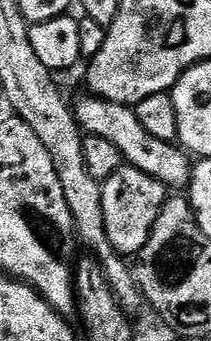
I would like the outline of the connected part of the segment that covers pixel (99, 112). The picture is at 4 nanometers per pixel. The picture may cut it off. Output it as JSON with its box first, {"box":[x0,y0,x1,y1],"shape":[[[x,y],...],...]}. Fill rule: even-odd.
{"box":[73,95,193,189],"shape":[[[94,95],[86,96],[73,107],[77,123],[86,134],[106,138],[120,150],[122,158],[130,166],[155,177],[155,181],[162,183],[166,189],[188,188],[193,163],[190,156],[177,143],[159,141],[159,137],[151,137],[151,133],[139,123],[136,110],[128,104],[109,102]]]}

